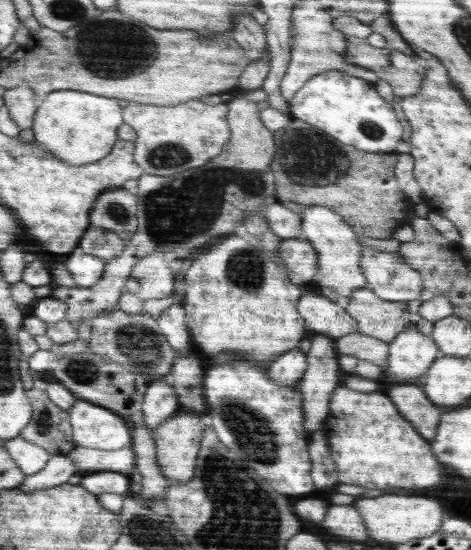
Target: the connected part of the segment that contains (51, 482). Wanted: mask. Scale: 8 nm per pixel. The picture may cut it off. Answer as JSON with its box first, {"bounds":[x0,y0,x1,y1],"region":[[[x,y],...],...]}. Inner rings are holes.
{"bounds":[18,453,78,492],"region":[[[66,453],[62,455],[44,457],[45,468],[36,474],[27,475],[24,482],[18,488],[20,492],[36,492],[36,490],[46,490],[60,484],[68,483],[70,477],[78,474],[76,466],[66,458]]]}

